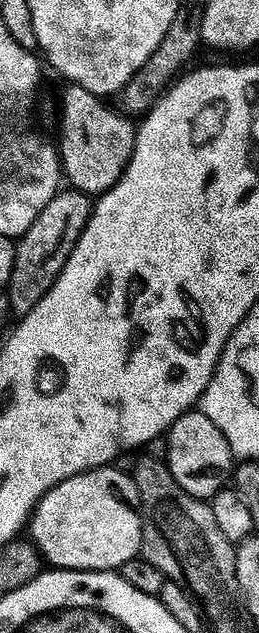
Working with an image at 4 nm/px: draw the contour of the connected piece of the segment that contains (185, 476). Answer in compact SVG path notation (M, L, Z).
M201 410L186 413L170 427L167 440L170 450L166 458L170 474L189 495L202 501L211 501L227 487L234 470L234 453L231 452L227 437L205 413Z

